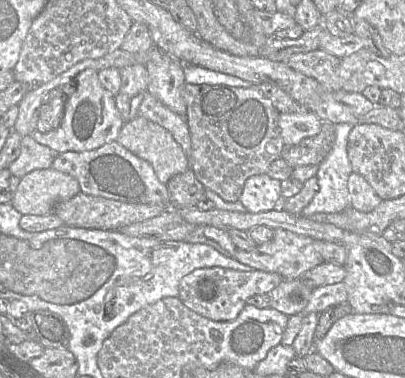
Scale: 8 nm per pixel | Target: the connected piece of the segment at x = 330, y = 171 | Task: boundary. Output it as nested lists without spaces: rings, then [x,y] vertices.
[[[335,124],[336,138],[327,157],[319,165],[316,174],[319,190],[302,211],[302,216],[316,213],[337,213],[351,205],[348,179],[352,166],[347,154],[348,136],[354,125]]]

